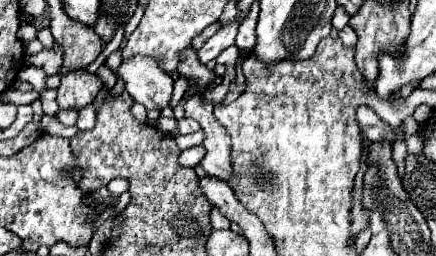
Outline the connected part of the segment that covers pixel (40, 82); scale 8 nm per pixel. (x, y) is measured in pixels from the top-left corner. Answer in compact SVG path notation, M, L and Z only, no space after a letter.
M27 67L27 69L21 69L17 79L19 79L19 81L27 81L27 83L31 83L31 85L33 85L33 89L39 94L47 90L47 75L43 73L41 69L37 69L37 67Z

